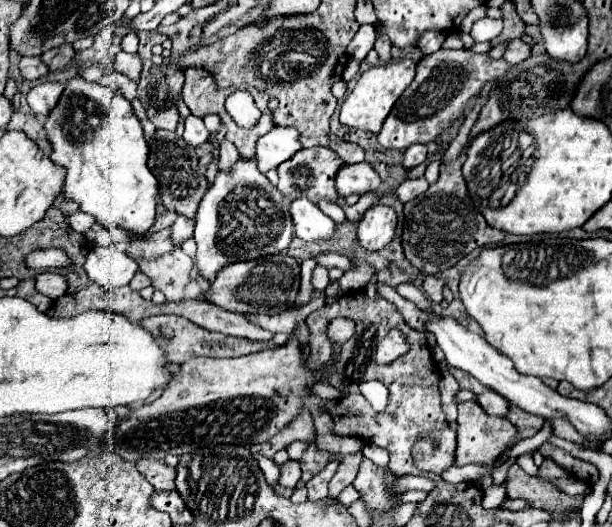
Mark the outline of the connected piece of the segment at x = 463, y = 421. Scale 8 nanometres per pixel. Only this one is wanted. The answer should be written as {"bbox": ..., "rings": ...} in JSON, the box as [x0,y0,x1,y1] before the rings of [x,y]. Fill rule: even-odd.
{"bbox":[456,401,518,465],"rings":[[[466,401],[458,405],[458,447],[456,447],[456,465],[468,465],[468,463],[482,463],[490,465],[494,459],[508,449],[518,435],[518,429],[508,419],[496,419],[488,417],[476,401]]]}

